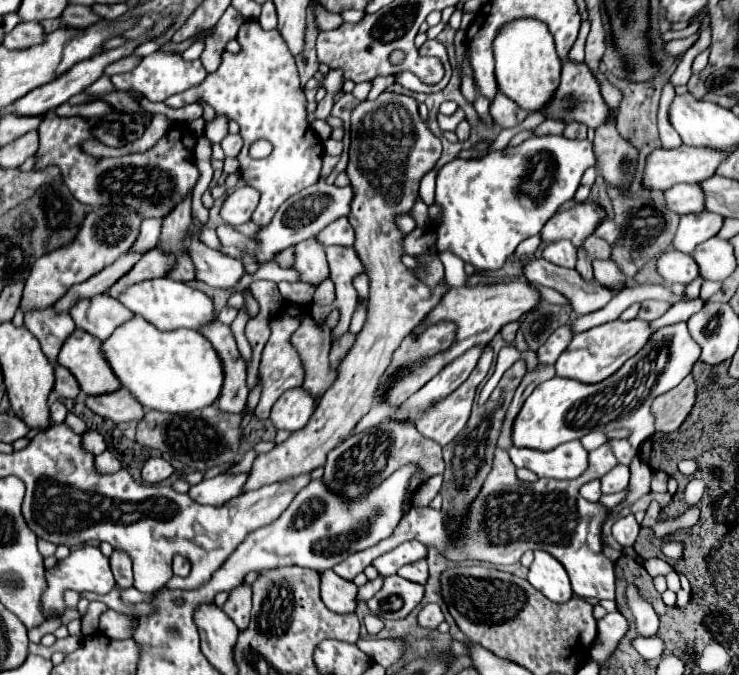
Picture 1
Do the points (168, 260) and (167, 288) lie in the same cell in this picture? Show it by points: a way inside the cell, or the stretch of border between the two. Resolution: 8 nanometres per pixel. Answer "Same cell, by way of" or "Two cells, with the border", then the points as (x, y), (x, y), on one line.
Two cells, with the border (117, 298), (120, 295), (120, 292), (123, 292), (124, 288), (128, 288), (130, 284), (140, 283), (141, 281), (146, 281), (149, 279), (166, 278)

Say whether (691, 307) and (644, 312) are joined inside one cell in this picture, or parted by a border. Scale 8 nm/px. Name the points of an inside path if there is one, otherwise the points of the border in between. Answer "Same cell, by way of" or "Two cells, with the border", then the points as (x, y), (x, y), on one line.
Two cells, with the border (649, 322), (658, 319), (659, 317), (661, 317), (661, 315), (664, 315), (672, 307), (672, 304)

